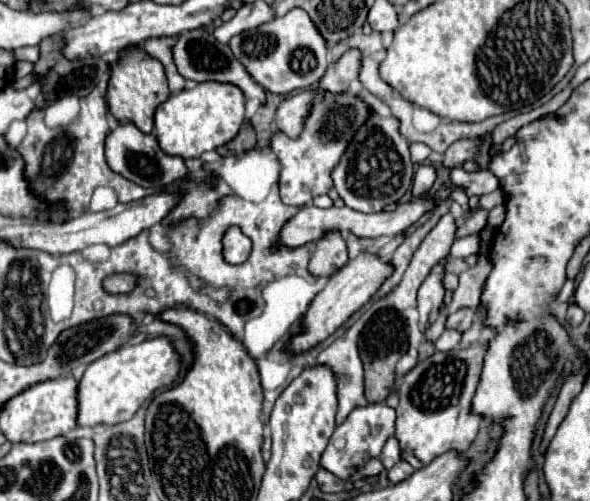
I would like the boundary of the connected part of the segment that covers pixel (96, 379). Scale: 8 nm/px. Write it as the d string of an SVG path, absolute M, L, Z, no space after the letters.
M164 335L154 337L154 339L146 339L140 341L138 345L126 345L124 349L112 351L100 359L96 359L94 363L88 365L80 387L78 387L78 425L80 427L90 427L90 425L100 425L100 423L108 423L108 425L116 425L122 421L132 419L132 415L138 411L138 407L160 387L170 387L176 379L178 379L178 371L180 371L180 355L176 351L176 347L172 345L172 341Z

